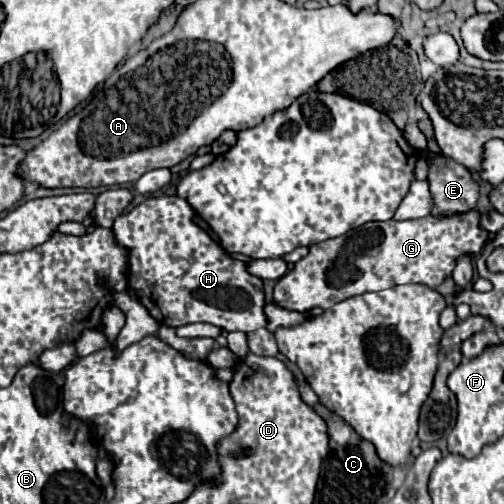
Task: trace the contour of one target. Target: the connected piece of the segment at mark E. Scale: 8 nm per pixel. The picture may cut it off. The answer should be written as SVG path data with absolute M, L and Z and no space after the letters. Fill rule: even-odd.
M429 159L429 187L433 195L433 215L463 213L477 207L479 183L453 159Z

